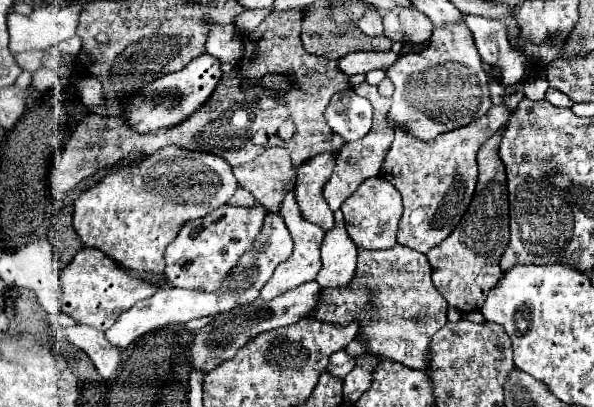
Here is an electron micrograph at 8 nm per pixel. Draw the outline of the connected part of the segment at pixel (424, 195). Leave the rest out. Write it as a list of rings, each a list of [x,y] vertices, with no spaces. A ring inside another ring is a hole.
[[[496,105],[490,107],[482,119],[476,119],[470,125],[450,133],[442,133],[432,143],[424,143],[402,131],[396,131],[396,139],[382,163],[380,177],[388,179],[400,191],[404,201],[398,243],[420,253],[428,253],[452,233],[474,195],[478,179],[476,153],[482,143],[502,127],[502,123],[506,123],[506,107]]]

